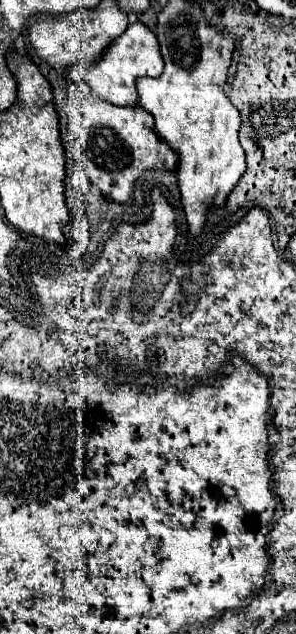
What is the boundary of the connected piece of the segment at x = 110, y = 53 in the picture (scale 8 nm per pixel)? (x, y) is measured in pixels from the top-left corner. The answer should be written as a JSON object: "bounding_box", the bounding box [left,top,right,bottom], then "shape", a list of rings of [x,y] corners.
{"bounding_box":[69,21,163,107],"shape":[[[135,21],[131,23],[123,35],[119,35],[105,51],[105,55],[101,57],[101,61],[97,65],[73,65],[69,69],[69,77],[73,81],[85,81],[101,99],[119,105],[119,107],[135,107],[139,103],[139,95],[137,95],[137,87],[135,81],[139,77],[157,77],[159,73],[163,73],[163,57],[159,51],[159,41],[157,37],[141,23]]]}

